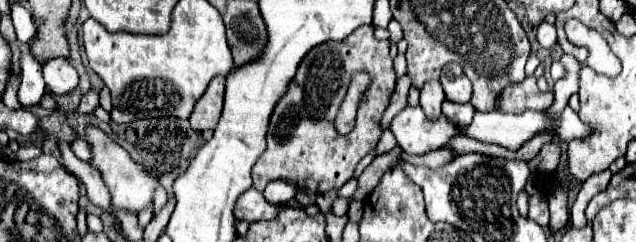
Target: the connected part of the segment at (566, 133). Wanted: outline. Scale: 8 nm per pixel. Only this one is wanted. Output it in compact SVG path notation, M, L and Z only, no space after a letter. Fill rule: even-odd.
M569 106L561 112L561 116L555 120L555 136L561 142L571 142L571 140L583 140L587 136L591 136L593 128L585 122L579 120L577 112L573 112Z

